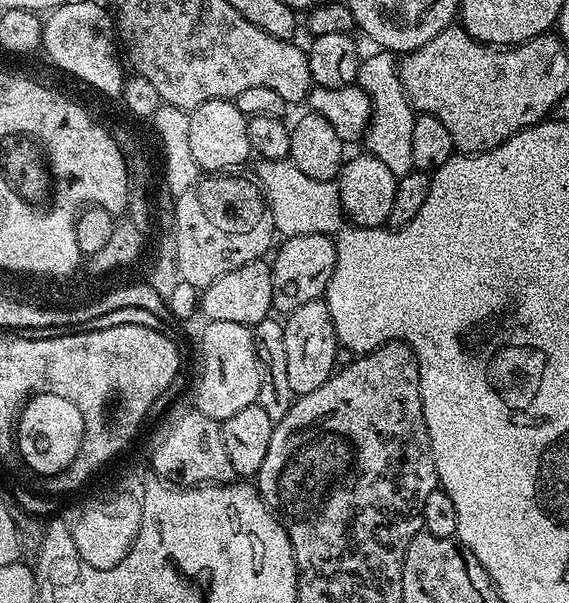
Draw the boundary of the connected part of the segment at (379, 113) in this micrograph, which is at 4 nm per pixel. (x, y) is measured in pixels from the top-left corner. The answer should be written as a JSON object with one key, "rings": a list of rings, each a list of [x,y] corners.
{"rings":[[[372,50],[369,56],[367,53],[361,59],[360,69],[356,71],[356,83],[372,100],[372,121],[369,122],[366,133],[367,151],[381,159],[397,178],[413,171],[410,134],[414,134],[417,113],[400,81],[400,66],[397,57],[383,50]]]}

